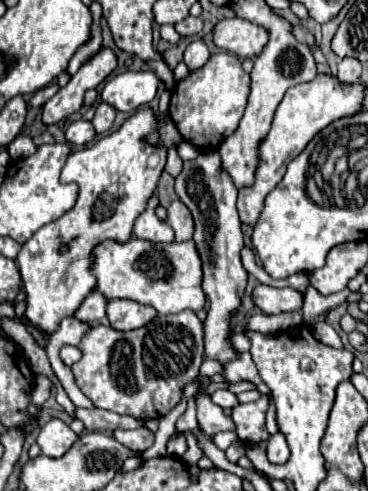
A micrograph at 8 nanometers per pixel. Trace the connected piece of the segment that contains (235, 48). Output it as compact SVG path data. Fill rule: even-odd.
M240 17L224 19L214 27L214 43L240 59L250 59L262 53L268 43L268 31Z

